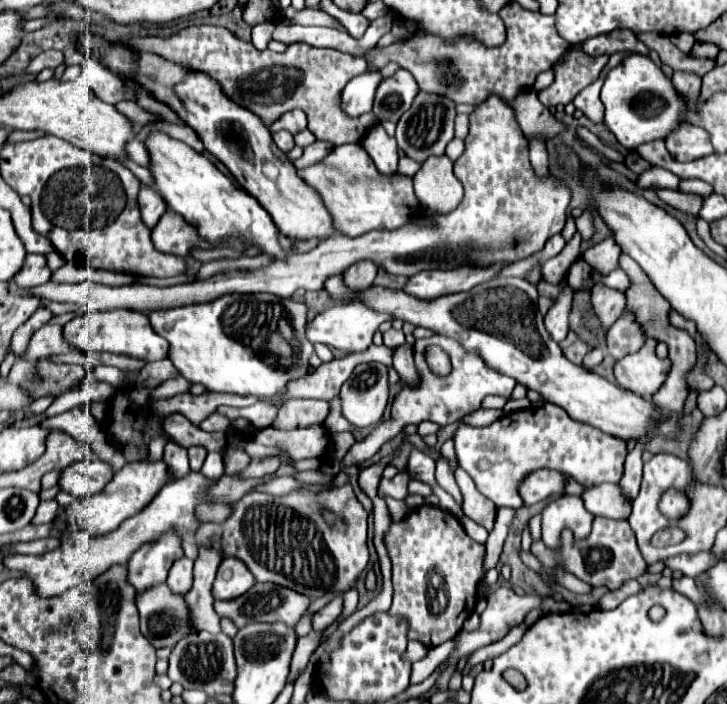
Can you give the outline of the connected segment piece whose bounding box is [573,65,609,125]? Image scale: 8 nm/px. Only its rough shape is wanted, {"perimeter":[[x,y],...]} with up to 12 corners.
{"perimeter":[[607,69],[573,99],[591,123],[603,123],[599,91]]}

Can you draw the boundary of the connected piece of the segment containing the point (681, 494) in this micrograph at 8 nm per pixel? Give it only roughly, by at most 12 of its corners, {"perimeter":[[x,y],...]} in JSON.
{"perimeter":[[667,489],[659,511],[669,519],[689,511],[689,497],[683,489]]}

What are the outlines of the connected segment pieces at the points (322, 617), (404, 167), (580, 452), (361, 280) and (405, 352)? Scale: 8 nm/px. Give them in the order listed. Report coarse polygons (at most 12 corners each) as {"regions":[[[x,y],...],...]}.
{"regions":[[[335,597],[313,617],[313,629],[329,627],[343,611],[343,597]],[[401,157],[397,173],[413,177],[419,171],[419,163],[409,157]],[[545,403],[455,431],[459,467],[495,507],[521,477],[619,483],[627,443]],[[357,261],[343,273],[353,289],[371,285],[377,275],[373,261]],[[411,345],[393,349],[393,367],[407,379],[415,379]]]}

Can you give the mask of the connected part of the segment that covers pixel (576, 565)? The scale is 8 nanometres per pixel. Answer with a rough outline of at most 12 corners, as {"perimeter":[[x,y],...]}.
{"perimeter":[[595,517],[585,541],[561,531],[565,571],[619,589],[647,565],[627,521]]}

